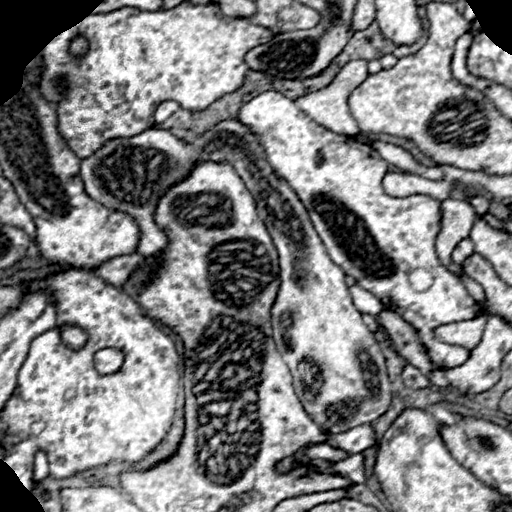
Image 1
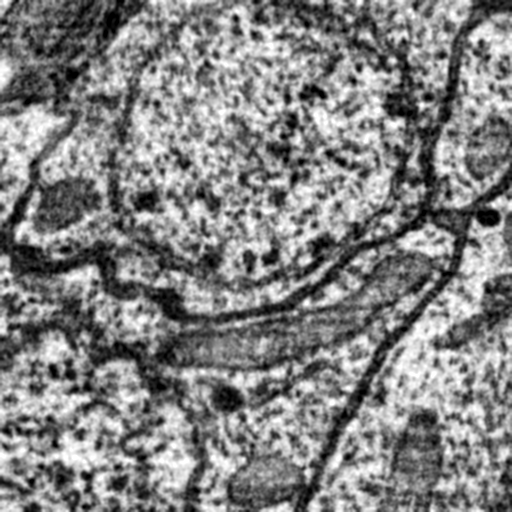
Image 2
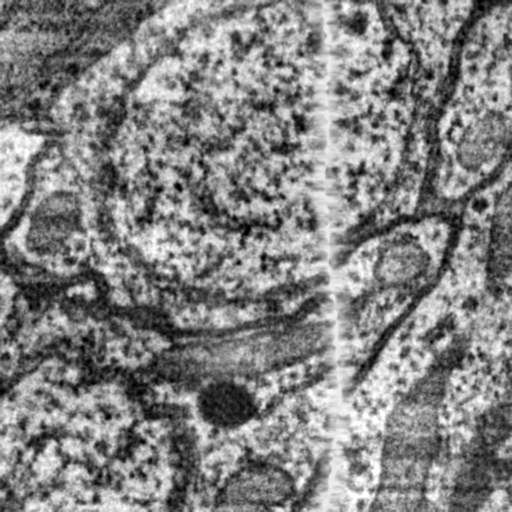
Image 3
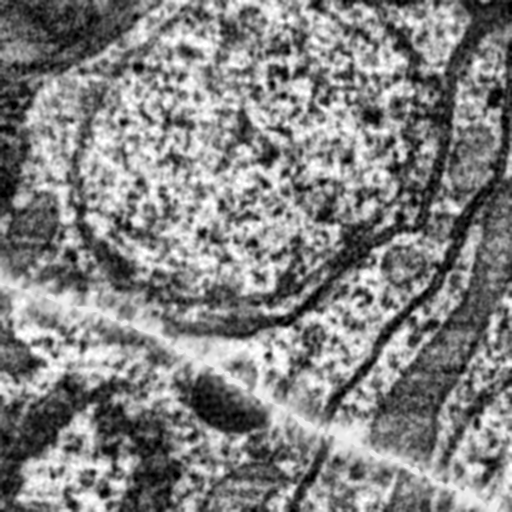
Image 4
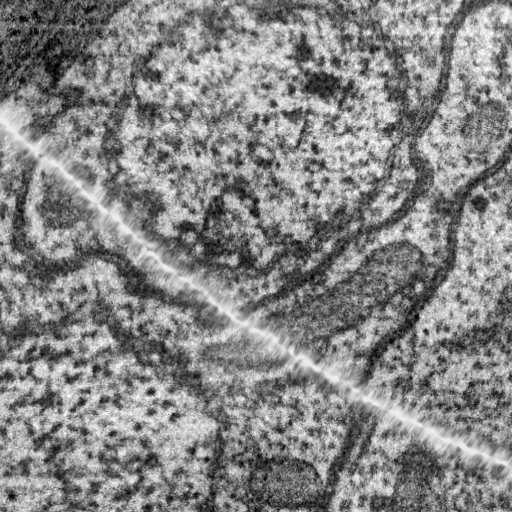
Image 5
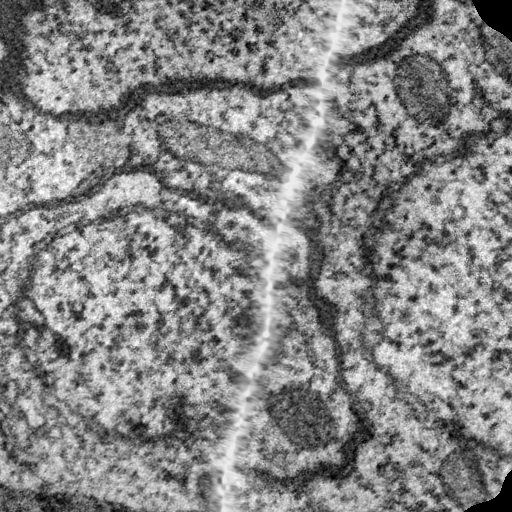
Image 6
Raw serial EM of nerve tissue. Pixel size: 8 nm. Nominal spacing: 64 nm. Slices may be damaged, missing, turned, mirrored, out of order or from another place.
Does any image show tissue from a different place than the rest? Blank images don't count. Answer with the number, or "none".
1

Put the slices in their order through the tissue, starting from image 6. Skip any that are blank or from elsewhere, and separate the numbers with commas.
6, 5, 2, 3, 4

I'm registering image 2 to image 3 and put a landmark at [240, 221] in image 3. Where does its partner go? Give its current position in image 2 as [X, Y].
[238, 213]

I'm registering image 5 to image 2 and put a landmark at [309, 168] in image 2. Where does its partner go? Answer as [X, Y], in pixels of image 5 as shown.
[309, 159]

